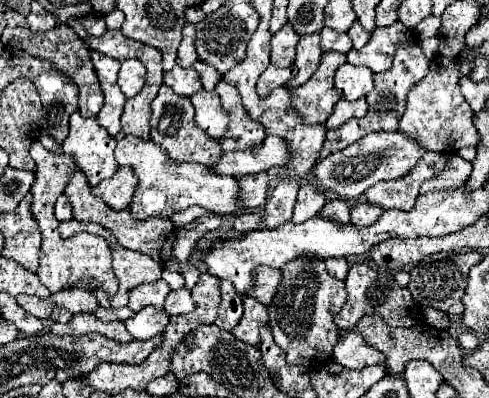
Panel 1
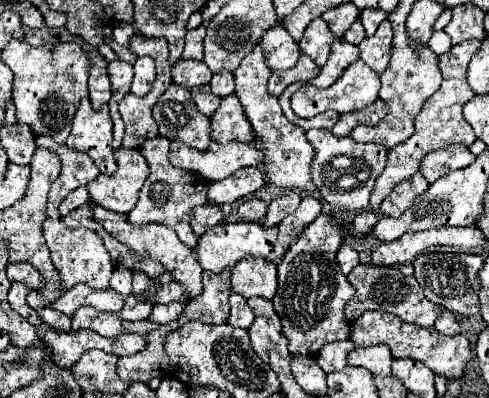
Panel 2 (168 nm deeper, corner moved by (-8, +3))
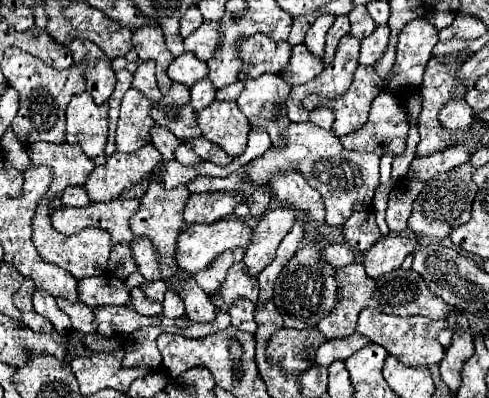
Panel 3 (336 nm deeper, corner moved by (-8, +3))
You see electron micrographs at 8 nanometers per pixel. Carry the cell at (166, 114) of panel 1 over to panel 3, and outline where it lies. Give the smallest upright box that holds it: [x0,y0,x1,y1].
[150,82,202,140]

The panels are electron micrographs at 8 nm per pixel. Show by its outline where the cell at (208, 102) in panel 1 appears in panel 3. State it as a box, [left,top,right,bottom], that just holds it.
[190,78,216,110]

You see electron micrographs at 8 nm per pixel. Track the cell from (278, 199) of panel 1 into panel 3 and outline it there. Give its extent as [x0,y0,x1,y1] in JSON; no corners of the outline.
[244,208,296,276]

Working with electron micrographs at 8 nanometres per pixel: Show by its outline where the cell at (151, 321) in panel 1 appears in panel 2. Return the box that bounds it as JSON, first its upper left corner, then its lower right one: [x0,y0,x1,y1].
[150,302,182,324]

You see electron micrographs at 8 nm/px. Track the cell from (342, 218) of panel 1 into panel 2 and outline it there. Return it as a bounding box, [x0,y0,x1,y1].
[272,212,354,356]

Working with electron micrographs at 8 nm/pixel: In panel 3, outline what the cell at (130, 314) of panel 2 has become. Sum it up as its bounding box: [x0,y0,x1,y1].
[132,288,162,316]

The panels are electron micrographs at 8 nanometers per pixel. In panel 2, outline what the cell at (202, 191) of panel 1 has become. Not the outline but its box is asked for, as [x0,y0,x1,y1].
[128,136,210,246]

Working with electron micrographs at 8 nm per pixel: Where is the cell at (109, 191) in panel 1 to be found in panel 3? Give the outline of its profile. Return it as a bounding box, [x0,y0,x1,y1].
[86,144,162,202]

